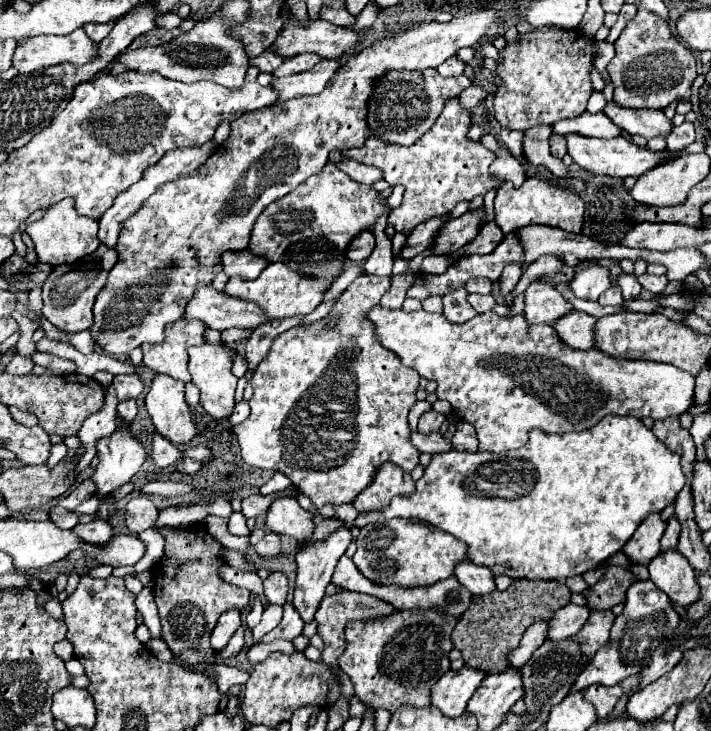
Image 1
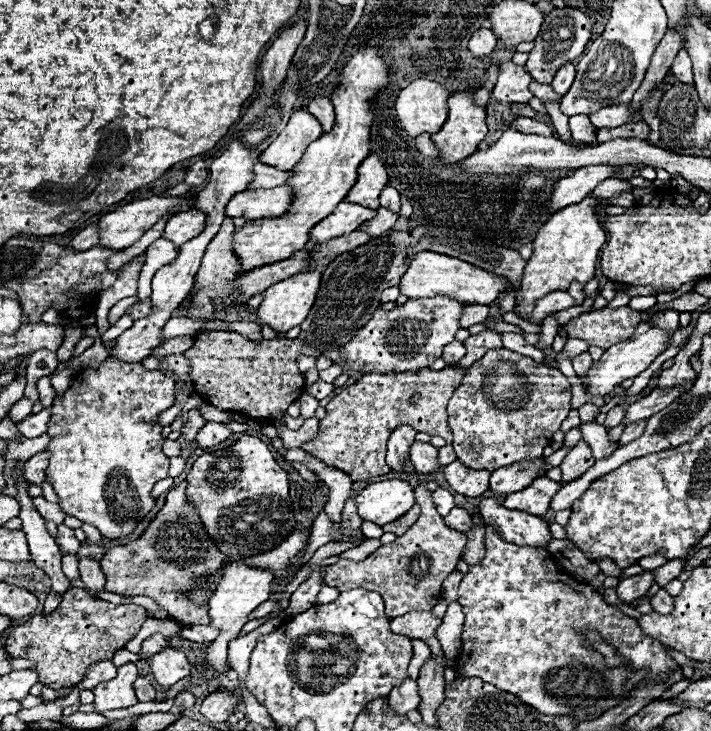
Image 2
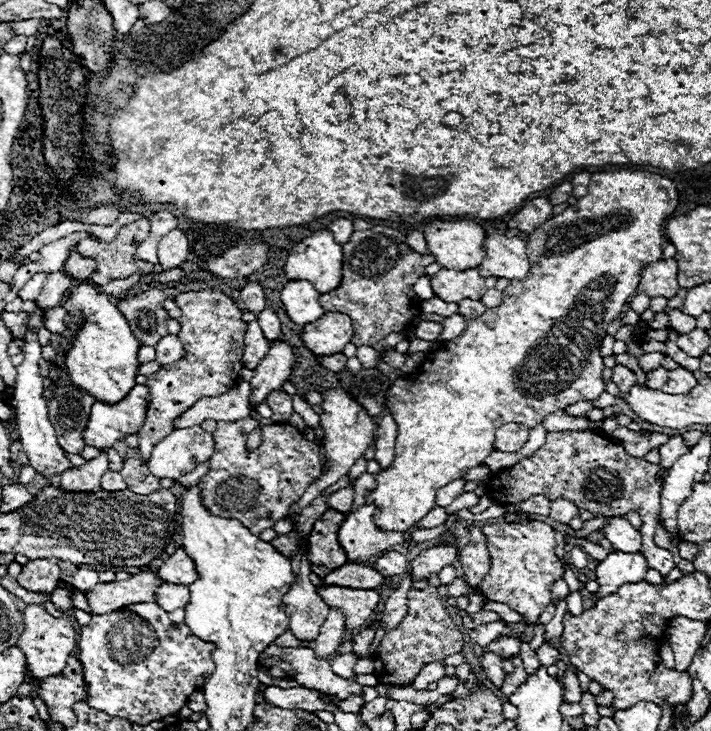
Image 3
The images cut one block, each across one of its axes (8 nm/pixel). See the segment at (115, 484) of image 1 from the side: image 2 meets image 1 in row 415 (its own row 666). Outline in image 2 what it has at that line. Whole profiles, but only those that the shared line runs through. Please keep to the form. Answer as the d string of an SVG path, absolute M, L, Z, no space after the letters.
M128 662L118 666L118 676L108 682L100 682L94 688L96 694L96 712L106 712L106 710L118 710L118 708L128 708L138 704L138 698L134 694L134 680L138 678L136 664Z

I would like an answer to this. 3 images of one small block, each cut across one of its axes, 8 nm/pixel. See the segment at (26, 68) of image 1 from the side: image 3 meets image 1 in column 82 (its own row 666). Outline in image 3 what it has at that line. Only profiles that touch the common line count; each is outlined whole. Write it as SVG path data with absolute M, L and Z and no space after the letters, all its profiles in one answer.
M26 606L24 610L24 632L18 640L18 648L28 660L30 674L36 680L42 680L52 674L60 674L68 656L76 650L76 630L66 618L52 618L42 606Z

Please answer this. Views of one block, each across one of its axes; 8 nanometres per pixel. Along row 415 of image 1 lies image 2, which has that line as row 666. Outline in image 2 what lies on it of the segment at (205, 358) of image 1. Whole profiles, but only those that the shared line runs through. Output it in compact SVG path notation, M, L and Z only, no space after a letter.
M228 558L230 566L226 568L220 586L216 588L212 600L208 602L208 616L210 616L210 626L218 628L218 636L212 644L208 644L206 648L206 660L210 664L210 668L218 674L228 674L230 666L228 666L228 642L232 638L240 636L242 626L248 622L248 614L258 608L260 604L264 604L270 598L270 584L272 584L272 572L268 570L260 570L260 568L248 568L244 564L244 558Z

